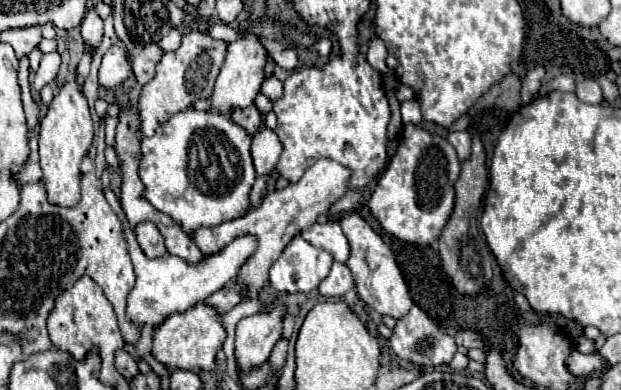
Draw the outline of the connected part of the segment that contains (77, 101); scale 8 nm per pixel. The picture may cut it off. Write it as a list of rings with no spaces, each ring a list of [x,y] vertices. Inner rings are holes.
[[[76,79],[68,81],[54,97],[46,117],[40,123],[40,165],[42,165],[42,185],[48,195],[48,203],[60,207],[72,207],[80,201],[80,163],[86,157],[94,137],[94,127],[90,119],[88,101],[82,95]]]

